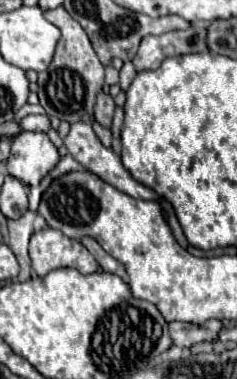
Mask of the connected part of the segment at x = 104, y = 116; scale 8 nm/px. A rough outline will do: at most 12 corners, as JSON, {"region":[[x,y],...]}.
{"region":[[100,92],[94,116],[104,128],[112,126],[114,100]]}

